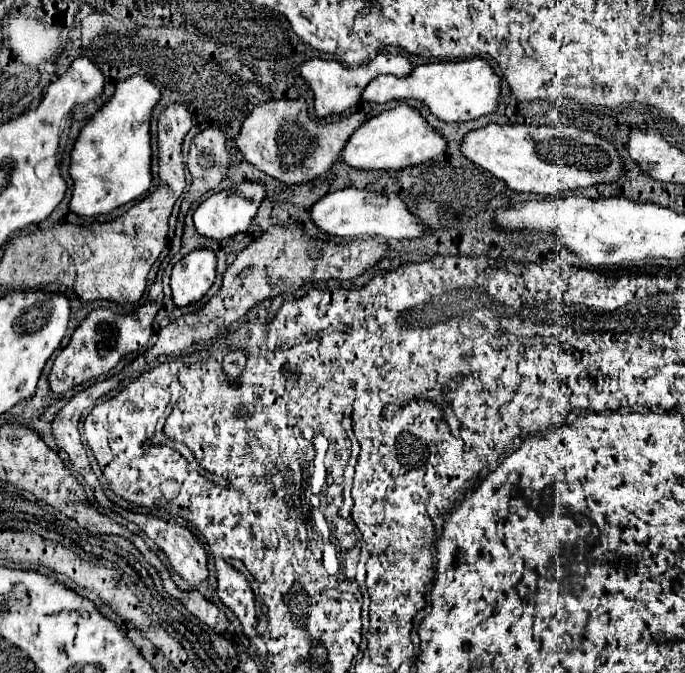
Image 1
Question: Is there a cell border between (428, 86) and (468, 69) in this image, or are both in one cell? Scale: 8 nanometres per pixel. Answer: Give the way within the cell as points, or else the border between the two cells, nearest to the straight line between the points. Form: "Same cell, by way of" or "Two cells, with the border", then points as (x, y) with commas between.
Same cell, by way of (449, 80)

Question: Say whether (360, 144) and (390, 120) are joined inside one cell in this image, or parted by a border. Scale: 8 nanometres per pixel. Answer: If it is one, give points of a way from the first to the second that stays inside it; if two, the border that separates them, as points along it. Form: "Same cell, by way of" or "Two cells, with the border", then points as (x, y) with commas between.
Same cell, by way of (376, 135)

